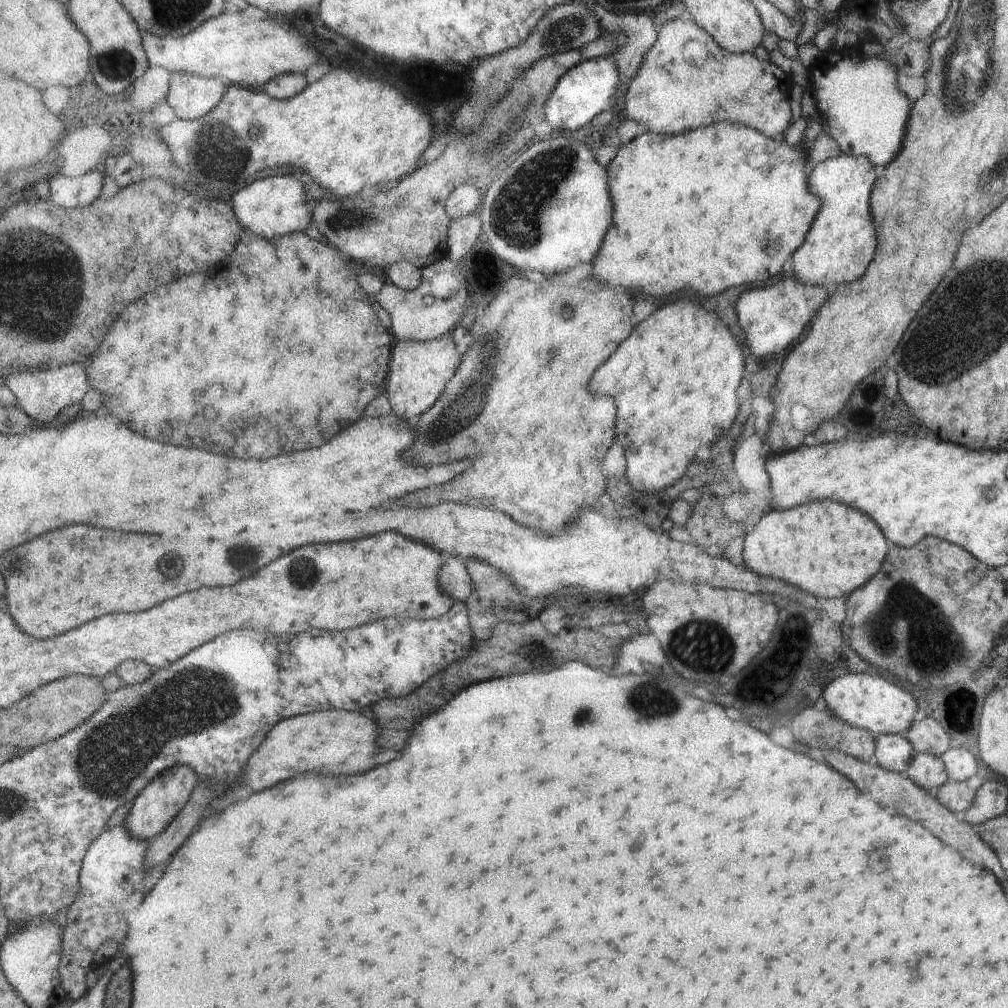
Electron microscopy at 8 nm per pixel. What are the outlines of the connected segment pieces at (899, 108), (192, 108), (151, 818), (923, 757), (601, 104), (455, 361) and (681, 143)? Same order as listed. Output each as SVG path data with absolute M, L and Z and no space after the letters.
M831 50L816 60L809 73L814 108L840 153L863 156L873 167L885 168L899 152L912 105L903 92L899 92L897 71L890 59L845 58L838 50Z
M173 72L167 99L179 119L190 121L210 113L222 101L227 87L224 80Z
M185 765L171 767L161 773L151 784L148 784L148 787L136 798L133 806L129 809L126 821L123 822L127 826L128 832L145 841L161 834L168 828L173 818L185 808L185 804L189 802L199 781L196 772Z
M921 753L911 757L903 776L927 792L943 786L948 781L948 776L938 757Z
M595 57L583 60L565 74L562 74L555 83L544 106L545 118L555 130L570 130L572 132L583 128L587 122L605 111L612 111L617 106L619 96L619 70L614 60L607 57Z
M451 334L430 341L398 340L393 347L392 365L386 393L399 418L417 420L423 416L447 388L463 362Z
M730 121L709 128L699 128L679 136L647 133L639 135L629 144L620 146L615 160L608 166L609 186L610 188L613 186L613 202L617 202L617 214L613 216L613 226L609 226L611 230L605 235L605 242L601 244L601 254L597 254L593 262L595 266L592 266L591 279L599 280L599 285L605 287L615 284L617 287L637 288L649 296L669 296L673 292L687 288L699 292L701 296L715 296L733 286L750 285L751 282L765 282L768 278L773 278L775 274L781 272L783 262L792 257L804 242L808 229L813 224L813 218L816 218L817 210L821 206L821 200L811 194L811 190L807 190L807 176L804 174L806 161L806 155L801 149L789 147L789 144L780 137L768 138L752 127L733 124Z

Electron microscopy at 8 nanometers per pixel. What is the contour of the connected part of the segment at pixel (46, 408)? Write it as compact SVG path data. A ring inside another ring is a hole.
M77 363L50 368L18 368L5 378L5 384L17 397L17 406L34 419L36 425L56 424L57 416L72 404L83 402L92 387L87 368Z

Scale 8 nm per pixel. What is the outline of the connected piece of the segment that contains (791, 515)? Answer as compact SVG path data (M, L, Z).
M811 500L811 502L799 504L798 506L793 506L793 508L787 508L787 510L771 510L766 512L764 516L754 524L752 530L744 535L742 560L743 566L752 573L786 582L804 594L811 594L811 596L817 596L817 598L839 598L847 597L852 590L863 586L877 570L879 570L885 558L885 554L887 554L888 547L889 544L885 540L885 537L881 534L877 525L870 518L867 518L867 514L857 512L857 510L853 510L853 508L849 508L849 506L837 504L837 502L833 502L833 500Z

